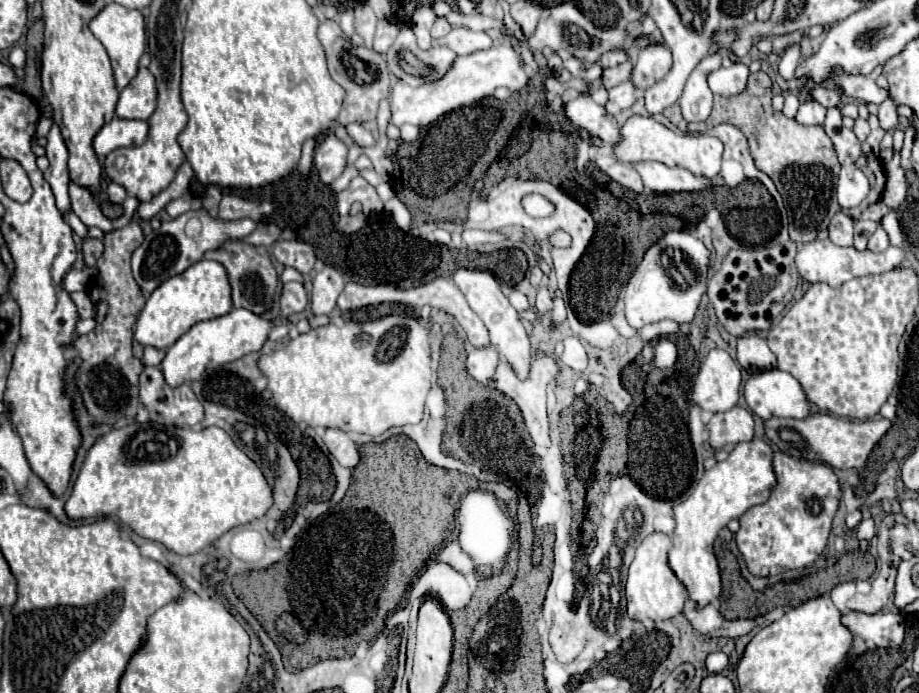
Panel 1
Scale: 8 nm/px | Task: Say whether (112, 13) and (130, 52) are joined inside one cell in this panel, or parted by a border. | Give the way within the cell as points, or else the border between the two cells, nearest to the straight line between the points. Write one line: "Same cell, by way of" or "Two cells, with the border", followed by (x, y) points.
Same cell, by way of (117, 33)

